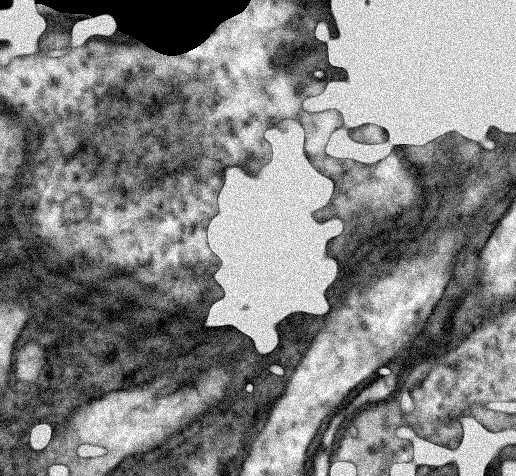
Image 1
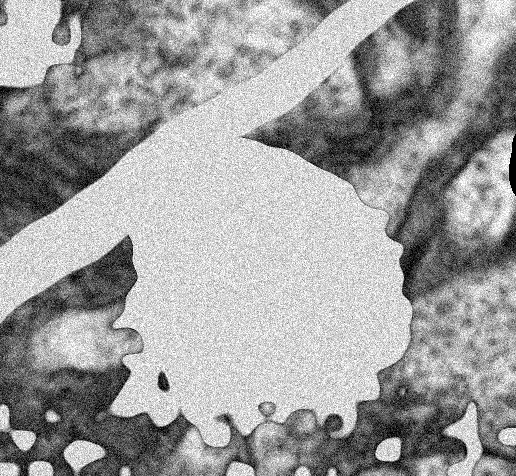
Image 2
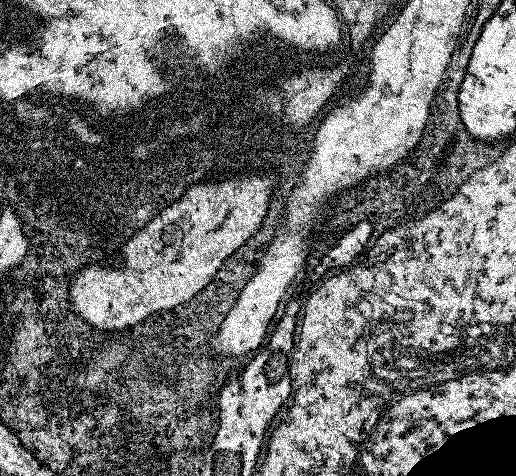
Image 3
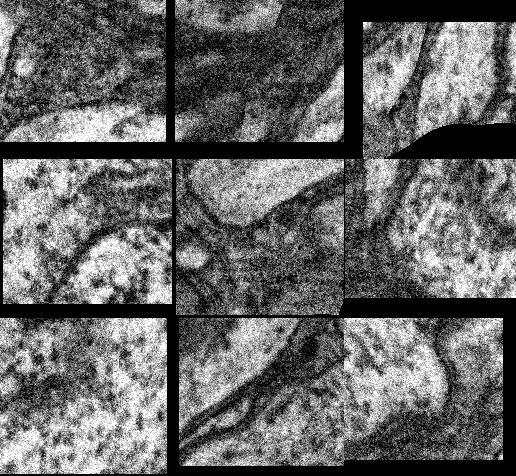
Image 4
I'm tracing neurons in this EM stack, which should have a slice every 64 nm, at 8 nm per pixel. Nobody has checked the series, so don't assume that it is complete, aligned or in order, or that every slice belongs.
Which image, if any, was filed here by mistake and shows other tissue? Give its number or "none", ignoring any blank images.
none

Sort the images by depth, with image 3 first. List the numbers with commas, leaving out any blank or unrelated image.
3, 2, 1, 4

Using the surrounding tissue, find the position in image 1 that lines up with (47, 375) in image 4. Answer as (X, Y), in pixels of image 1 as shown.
(177, 162)

